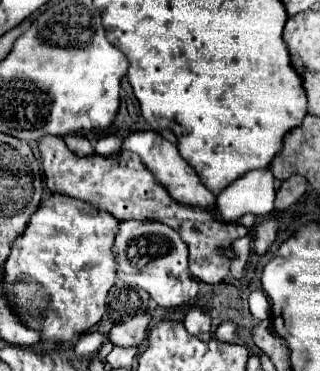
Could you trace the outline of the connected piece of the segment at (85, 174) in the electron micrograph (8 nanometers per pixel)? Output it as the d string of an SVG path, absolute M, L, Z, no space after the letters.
M45 136L39 140L39 150L43 156L43 172L47 180L47 188L53 194L63 194L87 202L99 210L109 210L117 220L155 220L171 226L177 234L181 234L183 242L189 246L189 270L195 278L217 284L227 280L231 260L223 254L223 248L233 244L233 240L247 236L245 226L235 226L217 220L211 212L201 208L187 208L177 204L167 190L155 182L151 172L141 164L139 156L131 152L131 156L115 154L109 158L103 156L75 156L63 138Z

